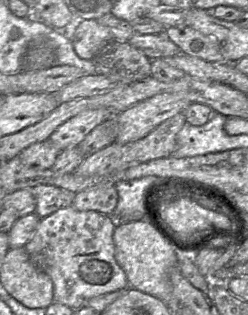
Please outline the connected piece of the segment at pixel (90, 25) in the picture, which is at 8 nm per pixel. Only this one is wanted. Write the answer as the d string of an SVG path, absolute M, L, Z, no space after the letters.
M83 20L72 39L76 54L85 60L93 58L114 40L110 29L97 20Z

